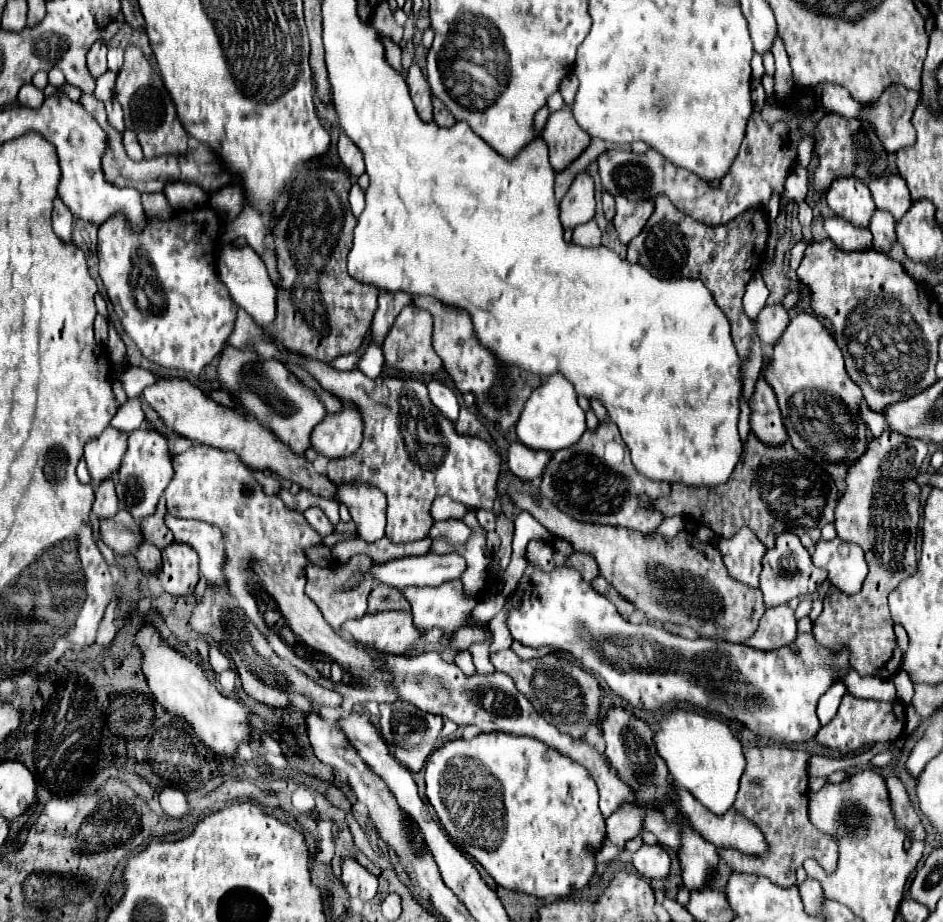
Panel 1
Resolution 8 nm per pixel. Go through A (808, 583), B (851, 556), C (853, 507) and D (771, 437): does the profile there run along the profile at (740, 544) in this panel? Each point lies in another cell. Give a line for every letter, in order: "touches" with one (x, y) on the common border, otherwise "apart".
A: touches (761, 567)
B: apart
C: apart
D: apart

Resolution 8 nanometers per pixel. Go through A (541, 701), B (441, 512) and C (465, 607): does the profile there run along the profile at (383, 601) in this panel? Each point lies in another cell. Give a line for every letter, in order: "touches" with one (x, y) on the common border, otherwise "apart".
A: apart
B: apart
C: touches (407, 600)

